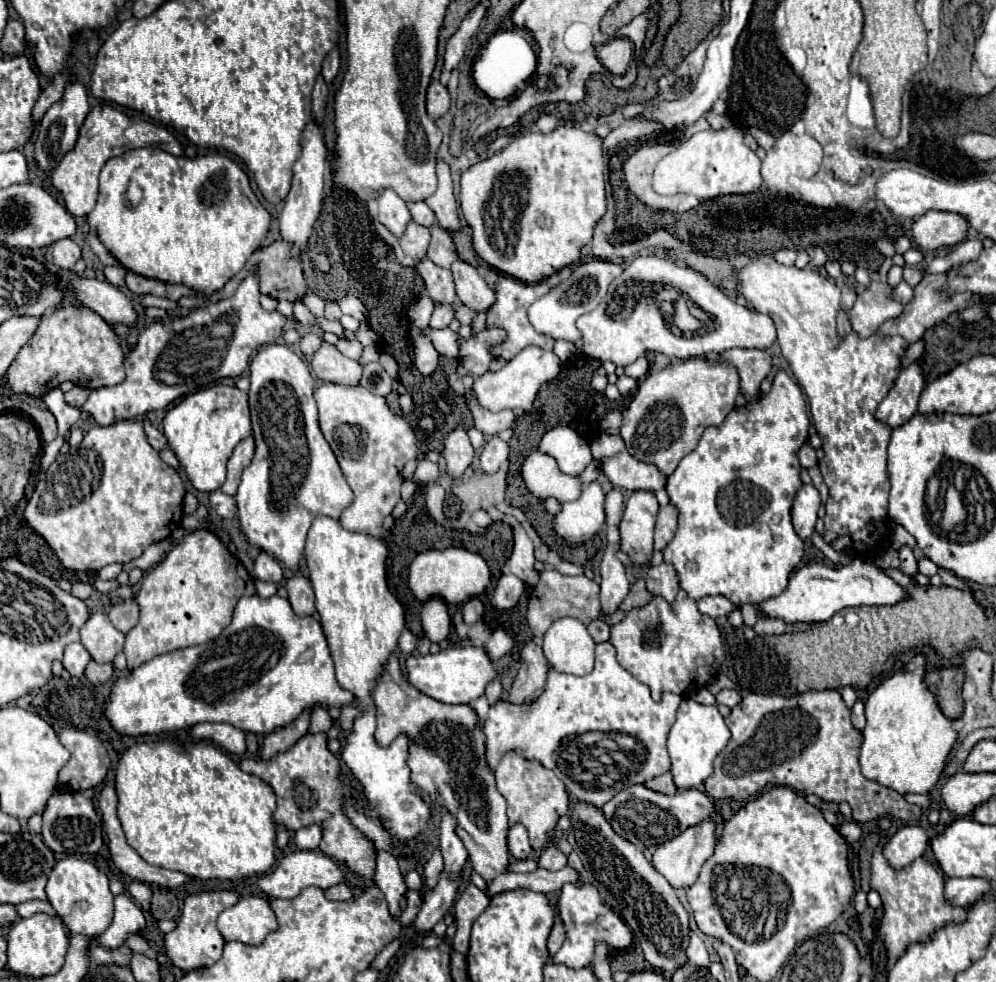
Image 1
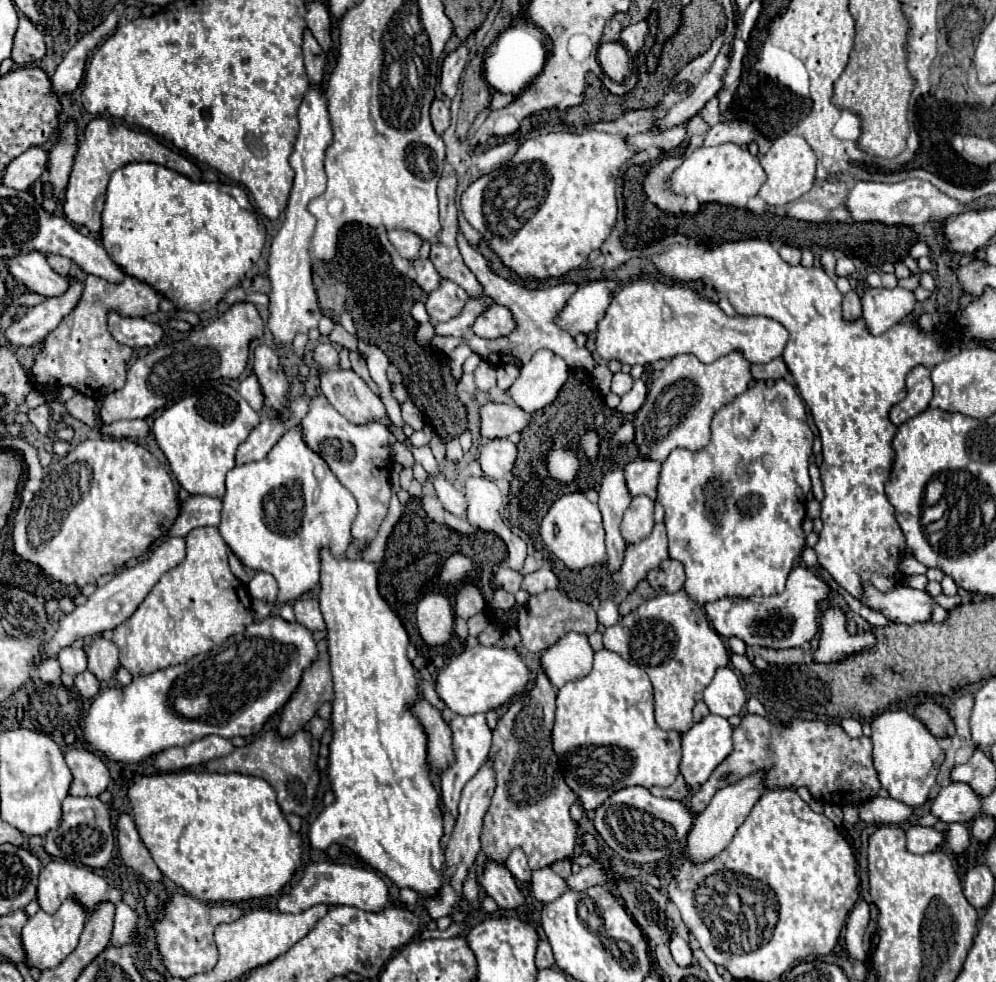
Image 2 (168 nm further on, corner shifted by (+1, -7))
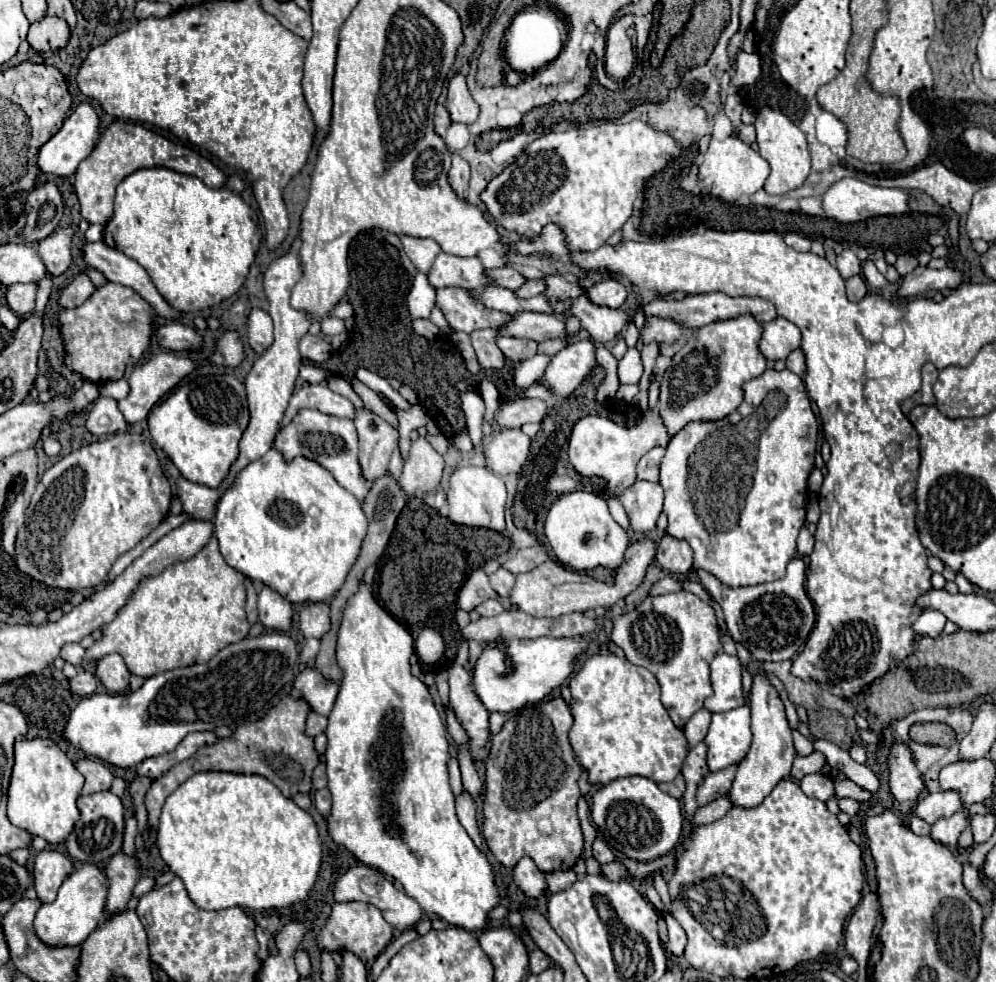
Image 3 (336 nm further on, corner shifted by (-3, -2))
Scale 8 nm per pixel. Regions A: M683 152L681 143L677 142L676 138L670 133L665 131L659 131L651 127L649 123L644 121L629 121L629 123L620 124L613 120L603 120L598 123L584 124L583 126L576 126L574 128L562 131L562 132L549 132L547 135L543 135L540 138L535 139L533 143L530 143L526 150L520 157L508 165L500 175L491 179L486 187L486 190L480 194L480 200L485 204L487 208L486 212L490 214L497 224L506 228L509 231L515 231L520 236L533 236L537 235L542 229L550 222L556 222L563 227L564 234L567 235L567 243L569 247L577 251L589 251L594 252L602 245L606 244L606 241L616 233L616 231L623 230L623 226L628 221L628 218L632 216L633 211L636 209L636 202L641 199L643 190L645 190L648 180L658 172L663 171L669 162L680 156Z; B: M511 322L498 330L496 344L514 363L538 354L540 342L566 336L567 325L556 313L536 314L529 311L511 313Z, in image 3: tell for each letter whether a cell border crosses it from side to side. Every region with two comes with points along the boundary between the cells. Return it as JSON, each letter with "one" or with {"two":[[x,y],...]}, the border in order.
{"A":"one","B":{"two":[[499,336],[531,338],[539,343]]}}

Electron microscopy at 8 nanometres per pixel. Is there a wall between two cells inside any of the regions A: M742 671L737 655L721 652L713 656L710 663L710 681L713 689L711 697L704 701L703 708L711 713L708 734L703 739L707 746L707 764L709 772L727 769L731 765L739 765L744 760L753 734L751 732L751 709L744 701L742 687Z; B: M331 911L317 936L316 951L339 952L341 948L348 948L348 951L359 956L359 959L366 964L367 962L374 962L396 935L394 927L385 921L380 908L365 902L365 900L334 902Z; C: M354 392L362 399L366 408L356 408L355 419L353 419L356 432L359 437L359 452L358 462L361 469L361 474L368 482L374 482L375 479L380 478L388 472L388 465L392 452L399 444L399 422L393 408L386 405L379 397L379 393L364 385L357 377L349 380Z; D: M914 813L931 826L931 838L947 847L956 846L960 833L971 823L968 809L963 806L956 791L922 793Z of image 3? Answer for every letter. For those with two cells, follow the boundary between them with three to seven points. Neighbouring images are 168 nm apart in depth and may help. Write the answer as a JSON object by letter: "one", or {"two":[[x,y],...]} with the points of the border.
{"A":{"two":[[746,703],[729,710],[711,714]]},"B":"one","C":{"two":[[366,408],[368,407],[375,414],[381,416],[396,430]]},"D":{"two":[[963,806],[949,816],[939,818],[931,826]]}}

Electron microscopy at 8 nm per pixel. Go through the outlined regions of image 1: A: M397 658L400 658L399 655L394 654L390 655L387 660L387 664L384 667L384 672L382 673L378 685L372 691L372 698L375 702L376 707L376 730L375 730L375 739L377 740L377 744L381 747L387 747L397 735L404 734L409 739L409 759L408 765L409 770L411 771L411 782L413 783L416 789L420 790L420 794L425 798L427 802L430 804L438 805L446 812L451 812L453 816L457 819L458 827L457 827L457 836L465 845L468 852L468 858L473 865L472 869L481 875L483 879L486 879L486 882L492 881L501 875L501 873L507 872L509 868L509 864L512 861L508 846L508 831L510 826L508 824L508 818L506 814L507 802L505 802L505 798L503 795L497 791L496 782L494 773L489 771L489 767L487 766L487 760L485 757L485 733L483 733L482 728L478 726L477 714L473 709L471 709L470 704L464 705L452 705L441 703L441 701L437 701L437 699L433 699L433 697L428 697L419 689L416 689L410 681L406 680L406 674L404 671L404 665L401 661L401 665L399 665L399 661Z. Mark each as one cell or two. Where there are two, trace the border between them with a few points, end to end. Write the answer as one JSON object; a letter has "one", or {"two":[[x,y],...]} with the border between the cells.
{"A":"one"}

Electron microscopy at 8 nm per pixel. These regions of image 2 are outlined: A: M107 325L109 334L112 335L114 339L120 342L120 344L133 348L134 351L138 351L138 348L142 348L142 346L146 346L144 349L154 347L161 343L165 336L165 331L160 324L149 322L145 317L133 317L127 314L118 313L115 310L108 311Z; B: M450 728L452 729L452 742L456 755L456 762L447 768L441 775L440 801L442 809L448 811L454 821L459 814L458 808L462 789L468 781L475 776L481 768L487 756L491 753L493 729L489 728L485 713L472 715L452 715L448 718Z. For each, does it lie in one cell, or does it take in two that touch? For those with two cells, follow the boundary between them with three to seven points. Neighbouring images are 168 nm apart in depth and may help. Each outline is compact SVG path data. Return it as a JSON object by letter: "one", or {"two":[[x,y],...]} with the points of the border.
{"A":"one","B":"one"}

